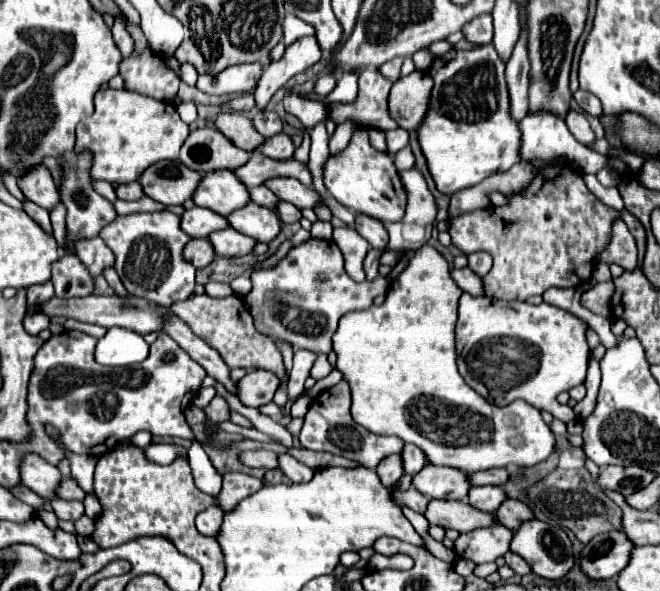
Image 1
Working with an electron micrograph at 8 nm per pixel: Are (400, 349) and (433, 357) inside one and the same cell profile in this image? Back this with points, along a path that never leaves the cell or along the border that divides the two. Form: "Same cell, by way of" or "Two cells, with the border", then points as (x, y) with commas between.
Same cell, by way of (417, 357)

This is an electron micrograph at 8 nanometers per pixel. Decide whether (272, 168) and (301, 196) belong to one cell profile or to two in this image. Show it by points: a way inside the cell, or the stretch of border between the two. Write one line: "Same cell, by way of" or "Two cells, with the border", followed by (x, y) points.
Two cells, with the border (265, 184), (269, 179), (295, 178), (298, 179), (303, 185), (312, 186)

